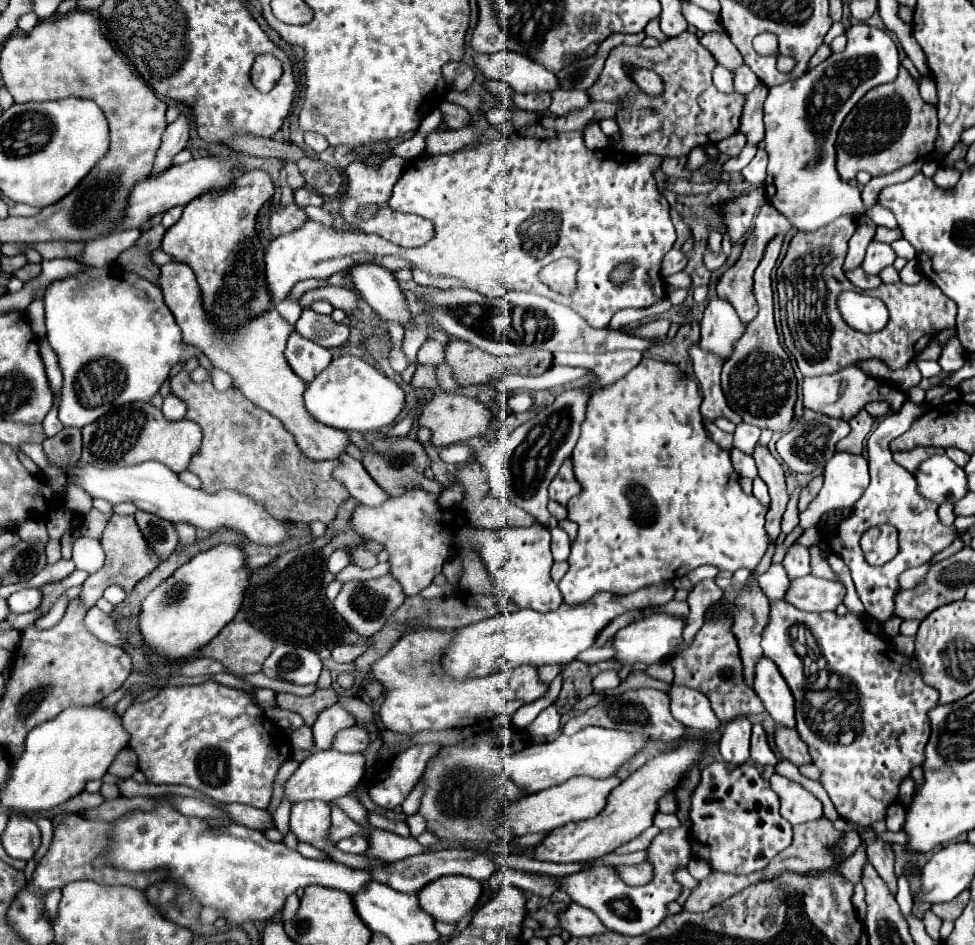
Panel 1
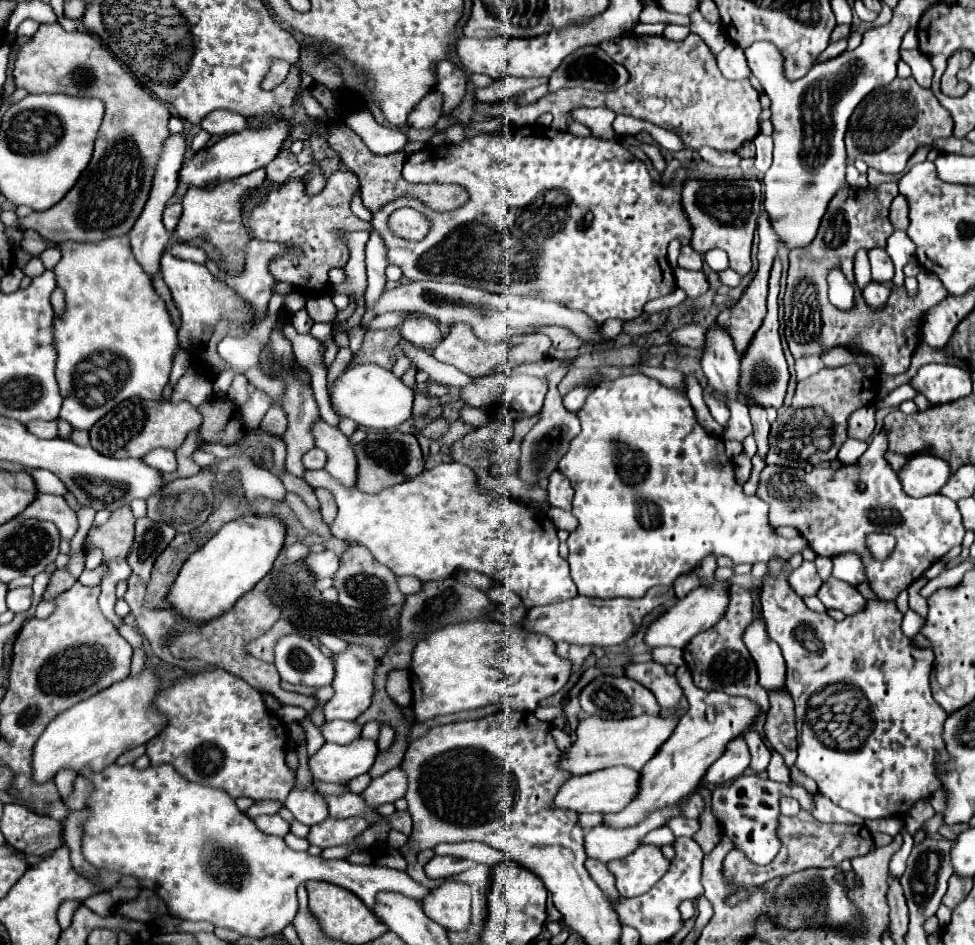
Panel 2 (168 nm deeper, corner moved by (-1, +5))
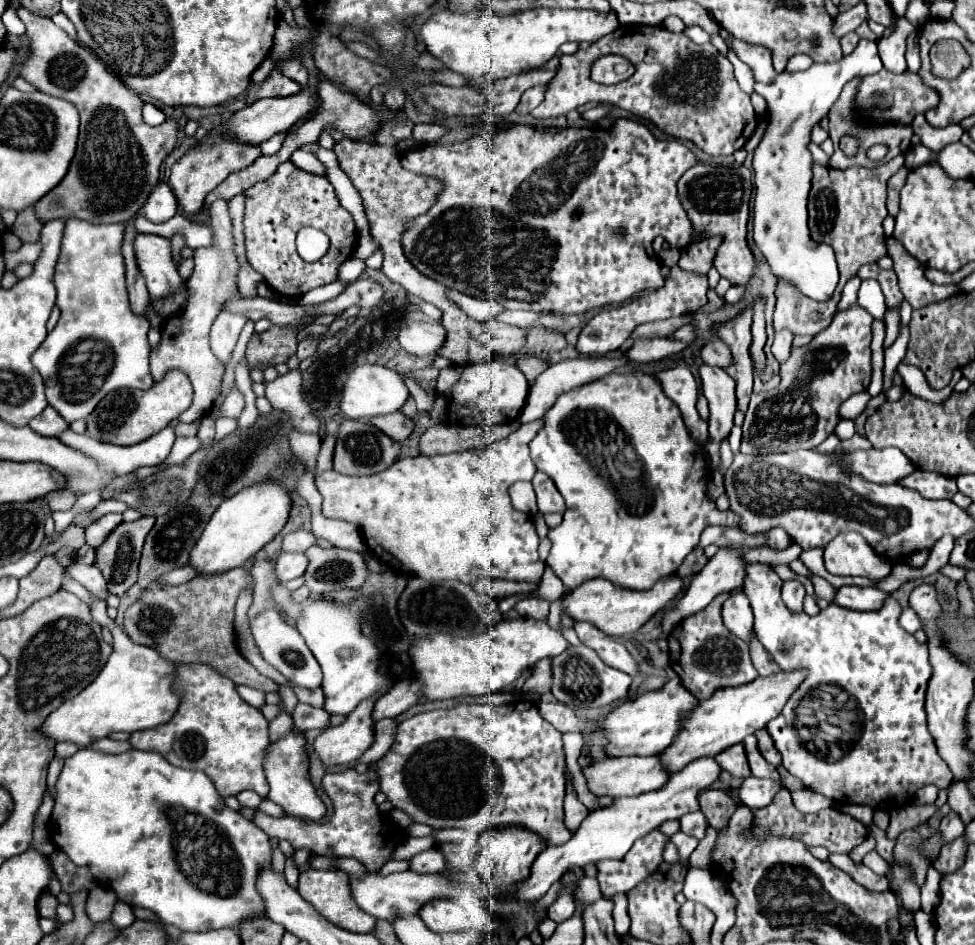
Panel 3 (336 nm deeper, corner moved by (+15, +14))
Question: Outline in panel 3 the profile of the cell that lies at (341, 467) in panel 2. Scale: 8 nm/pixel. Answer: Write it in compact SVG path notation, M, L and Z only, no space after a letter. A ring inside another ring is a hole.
M290 371L266 383L266 399L274 409L282 409L289 415L294 429L304 433L318 433L320 422L311 412L302 392L301 371Z

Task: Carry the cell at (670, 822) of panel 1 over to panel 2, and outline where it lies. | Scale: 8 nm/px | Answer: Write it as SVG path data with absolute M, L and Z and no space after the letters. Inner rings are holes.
M678 816L668 820L666 824L676 836L692 836L698 830L698 820L686 820L686 818L678 818Z

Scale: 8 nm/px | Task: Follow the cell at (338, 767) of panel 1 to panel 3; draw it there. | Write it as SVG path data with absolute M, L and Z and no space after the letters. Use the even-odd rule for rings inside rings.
M376 699L362 701L344 723L326 729L314 741L314 751L324 765L346 765L362 757L362 753L374 743L374 719L372 707Z

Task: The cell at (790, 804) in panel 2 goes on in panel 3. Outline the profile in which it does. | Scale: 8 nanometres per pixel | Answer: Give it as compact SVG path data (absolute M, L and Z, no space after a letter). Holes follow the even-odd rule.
M746 777L742 785L738 787L736 795L740 797L740 803L750 807L750 809L760 809L766 807L772 797L776 795L776 789L780 789L780 781L772 779L756 779L756 777Z

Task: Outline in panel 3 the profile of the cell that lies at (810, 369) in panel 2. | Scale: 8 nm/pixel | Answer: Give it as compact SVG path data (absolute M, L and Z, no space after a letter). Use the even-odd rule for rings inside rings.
M780 329L774 335L774 345L772 345L772 353L776 355L776 359L780 363L784 363L788 359L788 351L792 347L792 333L788 329Z

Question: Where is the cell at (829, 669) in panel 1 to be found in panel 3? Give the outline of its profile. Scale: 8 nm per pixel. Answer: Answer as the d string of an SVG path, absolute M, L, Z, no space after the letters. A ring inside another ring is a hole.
M750 563L748 565L748 577L744 581L744 591L750 599L750 607L754 611L754 635L758 637L758 641L766 647L766 651L772 655L772 659L780 665L782 671L788 669L808 669L808 677L806 681L796 689L796 693L792 693L792 697L788 699L788 705L784 705L780 717L772 719L766 725L766 731L770 733L776 749L782 755L782 765L794 775L798 777L806 789L812 789L816 793L822 793L826 797L832 797L834 801L840 803L858 803L858 805L870 805L874 809L880 807L904 807L908 801L914 799L914 793L928 785L934 783L940 789L948 787L952 783L952 771L948 769L948 765L942 761L942 757L936 753L936 745L932 741L932 735L926 729L926 713L924 713L924 695L926 695L926 685L928 679L932 677L932 667L928 661L928 645L920 645L914 635L906 633L900 625L898 625L898 617L902 613L902 607L898 605L898 601L894 597L888 597L884 607L880 611L852 611L840 605L828 605L824 611L820 611L816 617L810 617L806 613L802 615L794 615L788 613L782 597L780 597L780 589L782 589L782 579L778 577L778 573L772 569L770 563Z

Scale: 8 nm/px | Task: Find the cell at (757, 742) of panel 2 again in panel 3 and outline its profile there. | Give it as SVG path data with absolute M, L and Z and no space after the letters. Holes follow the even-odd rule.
M732 745L732 749L726 749L724 753L718 753L716 763L720 765L720 769L728 771L732 777L748 777L750 769L748 769L748 761L746 761L746 753L744 753L744 745Z

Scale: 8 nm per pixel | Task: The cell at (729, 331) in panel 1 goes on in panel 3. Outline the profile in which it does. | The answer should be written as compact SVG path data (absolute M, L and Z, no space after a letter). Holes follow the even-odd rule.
M710 365L700 367L702 377L702 393L710 403L710 443L706 445L706 453L710 459L710 467L716 469L720 465L720 443L728 439L734 427L736 413L736 393L734 379L724 371Z

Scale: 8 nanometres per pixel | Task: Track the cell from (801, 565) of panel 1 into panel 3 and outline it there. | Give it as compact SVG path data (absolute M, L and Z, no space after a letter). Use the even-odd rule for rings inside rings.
M786 581L784 583L784 589L782 589L782 599L786 603L786 607L792 611L792 613L802 613L804 607L802 607L802 601L804 601L804 587L796 581Z

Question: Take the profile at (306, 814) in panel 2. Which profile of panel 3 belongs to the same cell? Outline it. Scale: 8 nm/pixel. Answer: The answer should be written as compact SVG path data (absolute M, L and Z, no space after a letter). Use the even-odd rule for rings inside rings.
M290 731L276 743L270 743L264 757L264 773L270 783L268 799L278 803L288 815L306 817L306 819L322 819L326 813L326 805L320 801L314 785L310 783L308 767L310 767L310 761L308 761L308 751L306 751L306 737L302 731L298 733Z

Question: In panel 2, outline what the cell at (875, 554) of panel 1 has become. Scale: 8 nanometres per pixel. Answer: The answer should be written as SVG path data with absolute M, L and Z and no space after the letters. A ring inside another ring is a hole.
M872 532L872 534L866 536L866 546L868 546L870 554L872 554L876 560L882 562L882 560L886 560L886 558L894 552L894 548L896 548L896 538L894 538L892 534L886 534L886 532L882 532L882 534Z

